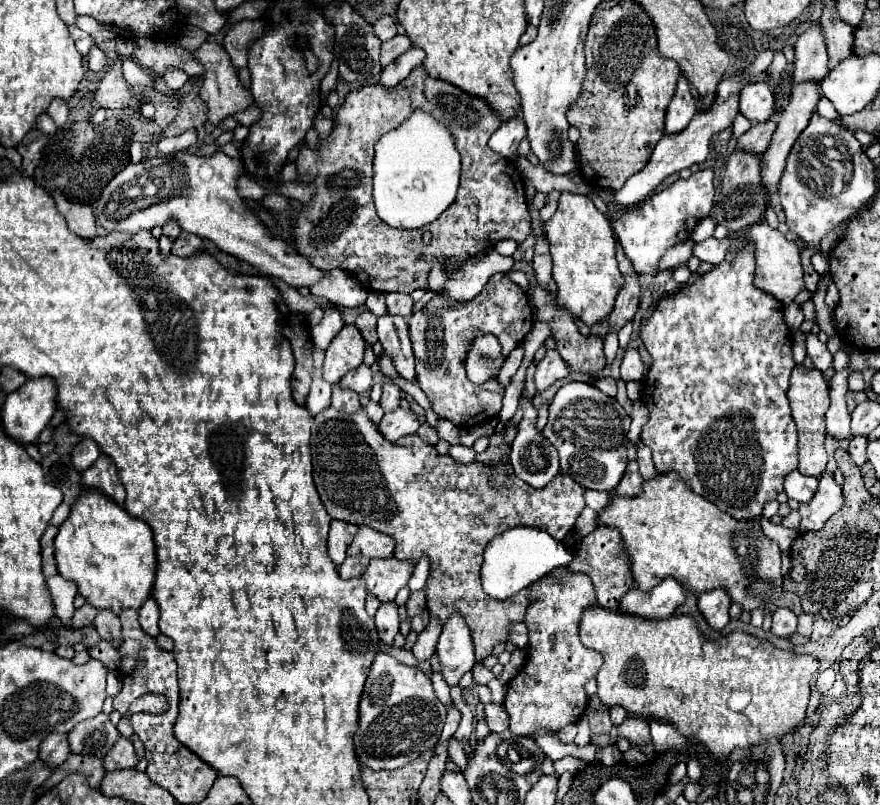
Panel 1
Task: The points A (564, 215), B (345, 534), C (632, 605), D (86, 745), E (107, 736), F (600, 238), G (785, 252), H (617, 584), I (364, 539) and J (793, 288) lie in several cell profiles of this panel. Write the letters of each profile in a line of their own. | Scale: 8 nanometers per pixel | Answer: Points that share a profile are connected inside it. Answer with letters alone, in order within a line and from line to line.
A F
B
C
D E
G J
H
I

